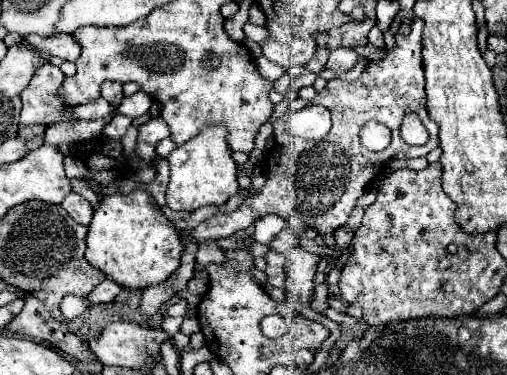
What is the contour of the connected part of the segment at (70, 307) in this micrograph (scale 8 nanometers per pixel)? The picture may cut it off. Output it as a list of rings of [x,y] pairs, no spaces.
[[[66,295],[60,304],[60,310],[66,319],[74,319],[78,317],[86,307],[88,307],[88,299],[86,297],[78,297],[78,295]]]

